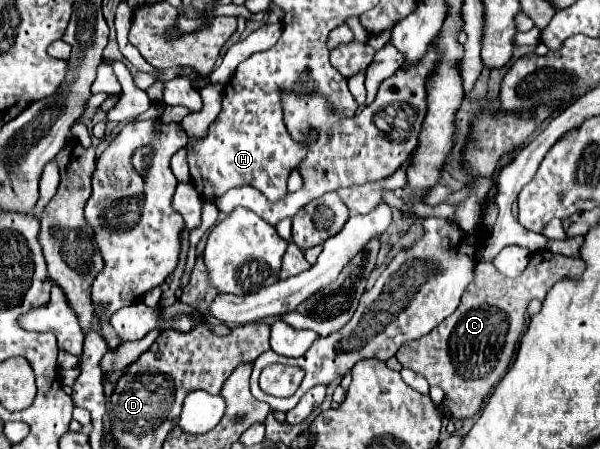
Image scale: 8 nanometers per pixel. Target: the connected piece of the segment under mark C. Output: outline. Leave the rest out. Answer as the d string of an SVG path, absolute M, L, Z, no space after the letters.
M548 250L534 252L528 268L518 278L506 278L494 264L480 262L476 266L476 280L466 288L456 312L428 336L404 344L396 352L396 358L404 368L424 374L430 386L440 386L444 390L446 400L452 400L452 408L448 408L450 418L472 418L510 366L516 342L526 328L526 308L530 300L544 300L552 284L564 276L576 278L582 270L582 260L552 254Z

